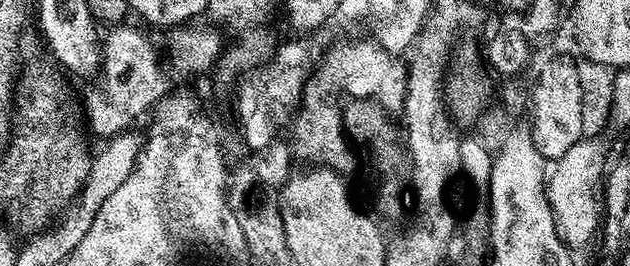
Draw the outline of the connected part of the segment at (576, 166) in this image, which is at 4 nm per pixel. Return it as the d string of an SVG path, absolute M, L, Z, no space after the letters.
M586 135L578 139L565 153L545 160L541 166L544 194L547 195L547 202L550 203L551 213L554 215L555 230L564 244L571 248L586 244L592 237L590 211L583 201L590 193L589 185L596 177L601 178L605 174L607 147L606 140Z

